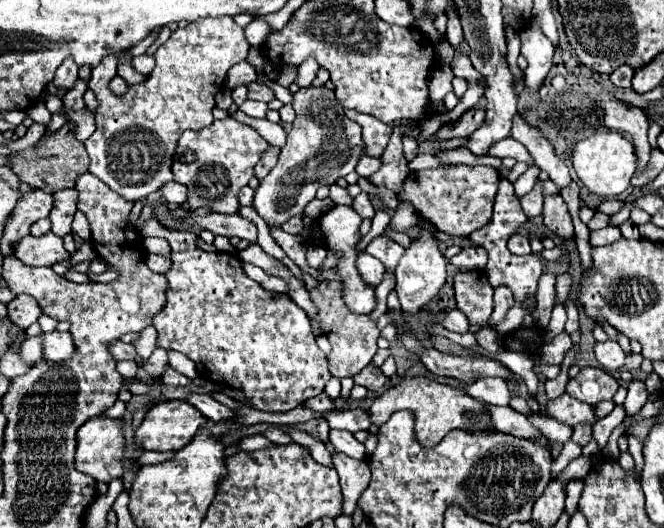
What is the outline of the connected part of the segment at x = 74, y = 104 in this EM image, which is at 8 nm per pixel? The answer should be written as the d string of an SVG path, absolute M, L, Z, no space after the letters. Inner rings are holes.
M78 79L76 85L72 89L68 89L66 95L62 97L64 111L80 111L80 109L84 109L86 105L82 101L82 95L84 95L86 89L88 89L88 81L86 79Z

